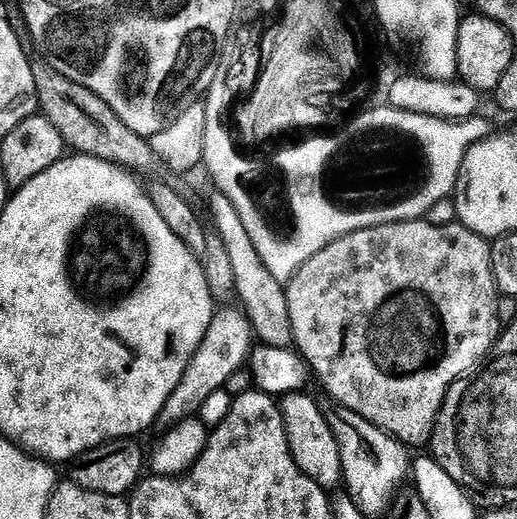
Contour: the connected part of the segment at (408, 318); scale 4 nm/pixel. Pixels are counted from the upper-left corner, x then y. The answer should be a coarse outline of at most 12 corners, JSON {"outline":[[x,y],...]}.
{"outline":[[427,218],[286,284],[325,393],[407,447],[498,339],[489,241]]}

